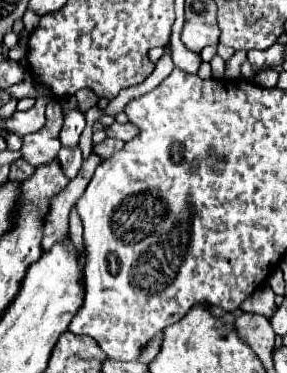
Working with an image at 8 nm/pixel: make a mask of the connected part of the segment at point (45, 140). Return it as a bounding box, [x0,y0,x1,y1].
[20,99,64,167]

